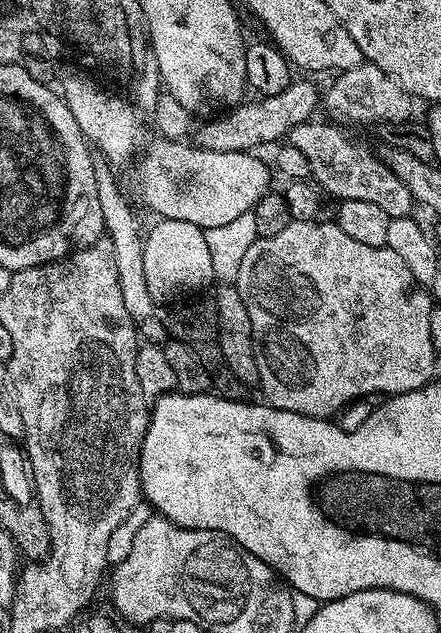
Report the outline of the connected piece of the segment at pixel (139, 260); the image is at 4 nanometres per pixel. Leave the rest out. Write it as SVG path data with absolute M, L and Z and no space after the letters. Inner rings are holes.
M98 160L94 163L96 172L96 192L100 195L100 212L104 212L105 237L109 238L116 252L116 270L120 272L120 296L124 296L124 308L128 308L128 316L132 316L134 327L147 343L162 344L167 341L166 319L163 307L148 292L148 280L144 280L144 238L138 235L138 218L130 207L120 187L114 183L115 171L109 161Z

